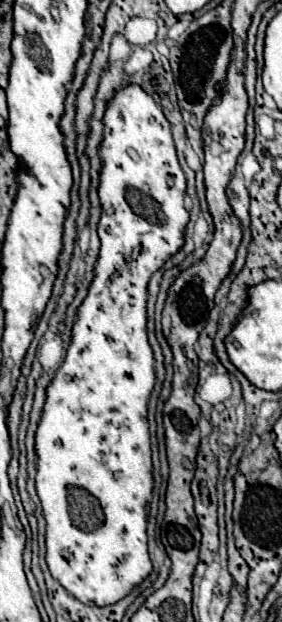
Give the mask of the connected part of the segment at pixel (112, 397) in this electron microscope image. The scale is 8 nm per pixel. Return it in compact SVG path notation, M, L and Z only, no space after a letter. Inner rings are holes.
M127 84L125 88L119 88L113 98L107 102L105 114L103 114L103 142L99 144L99 158L101 158L101 172L99 172L99 202L101 202L101 218L97 224L97 234L101 240L99 258L93 268L93 282L89 284L87 296L81 302L77 310L77 320L71 330L71 344L67 348L67 356L49 382L45 390L45 404L41 412L41 420L35 432L35 454L37 454L37 478L35 488L37 496L43 506L43 518L47 522L45 532L45 544L47 544L47 566L51 570L51 576L79 602L93 602L95 606L109 606L117 600L121 600L129 590L133 590L139 582L143 582L151 572L151 560L147 554L147 504L151 500L153 490L153 476L151 476L151 448L149 448L149 424L147 424L147 400L151 396L151 390L155 386L155 370L153 370L153 350L147 342L147 282L155 270L159 270L169 256L173 256L183 246L183 230L189 222L189 212L183 206L185 198L185 174L177 162L171 128L169 122L161 110L161 106L137 84Z

